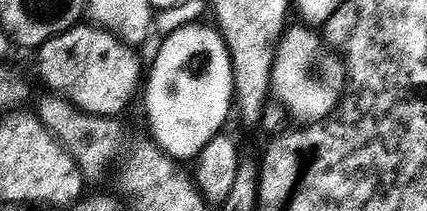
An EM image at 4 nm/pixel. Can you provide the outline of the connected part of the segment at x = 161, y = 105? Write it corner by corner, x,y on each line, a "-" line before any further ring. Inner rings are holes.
186,24
176,29
159,46
154,65
149,65
144,96
145,92
149,135
154,143
175,162
197,161
204,146
225,129
222,127
236,104
234,67
217,27

